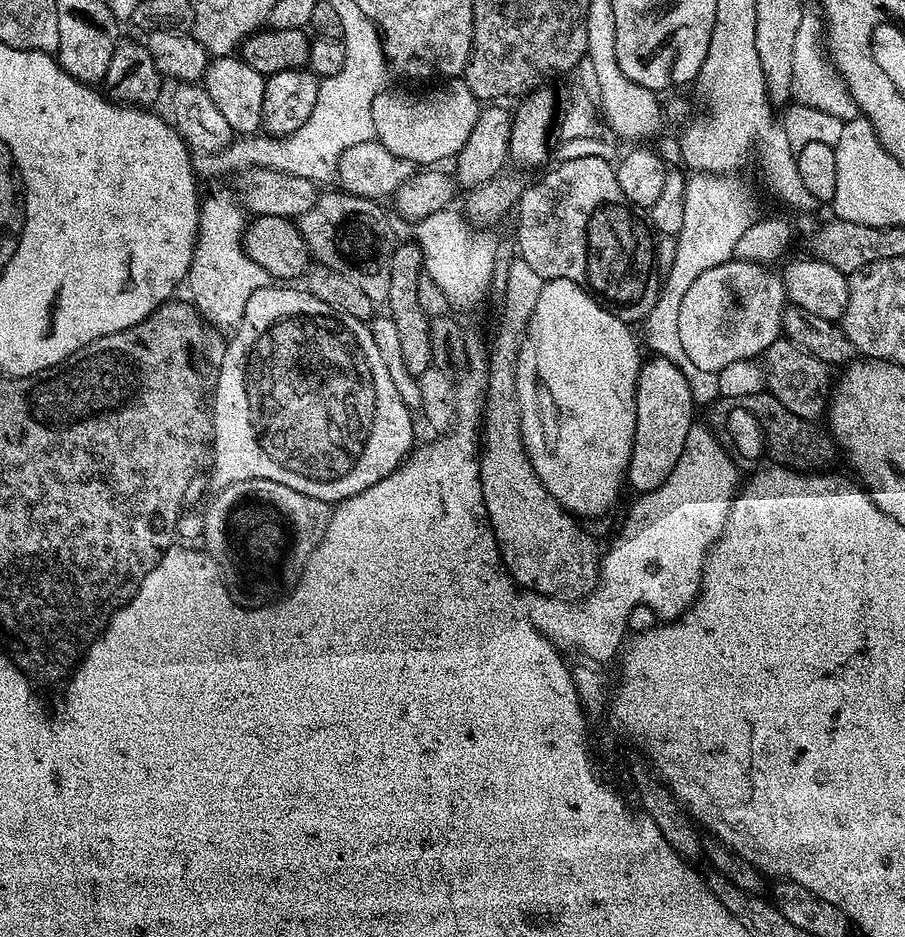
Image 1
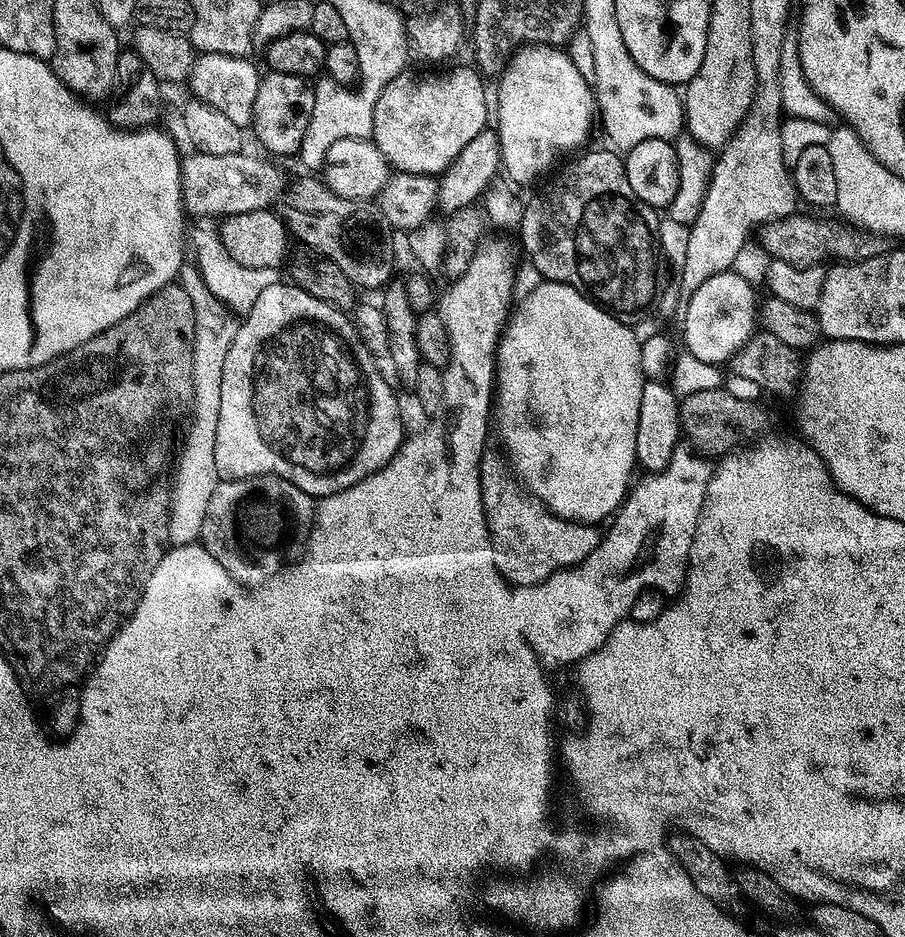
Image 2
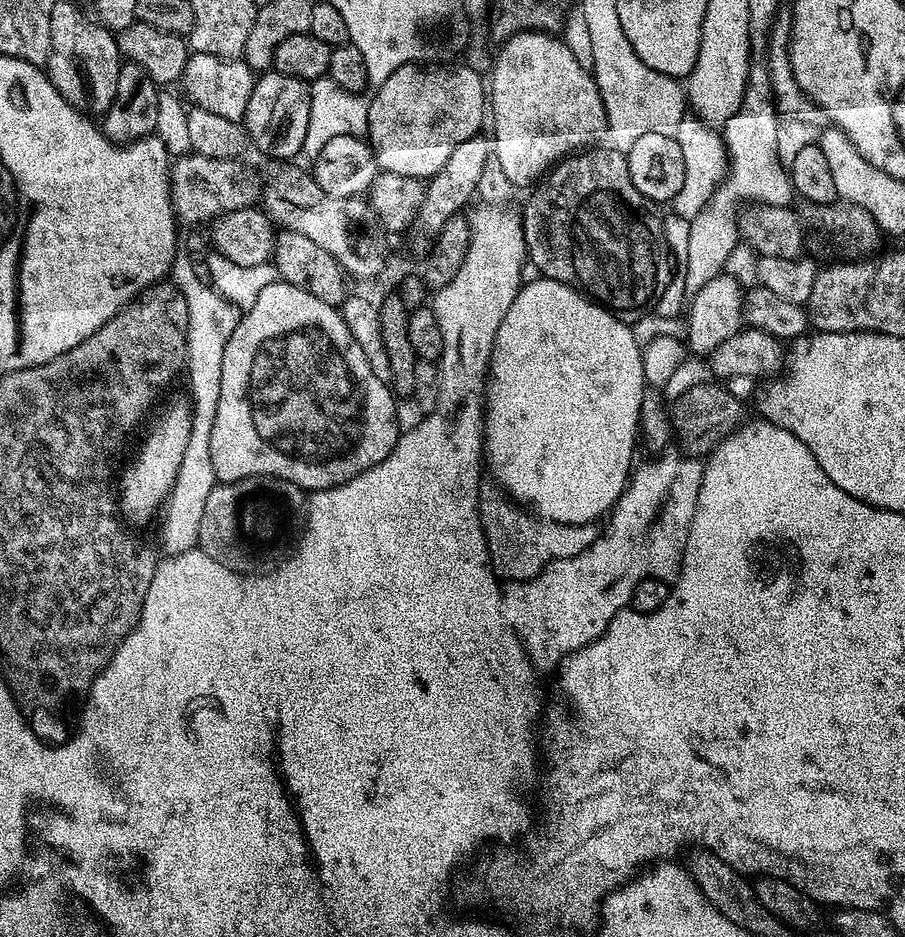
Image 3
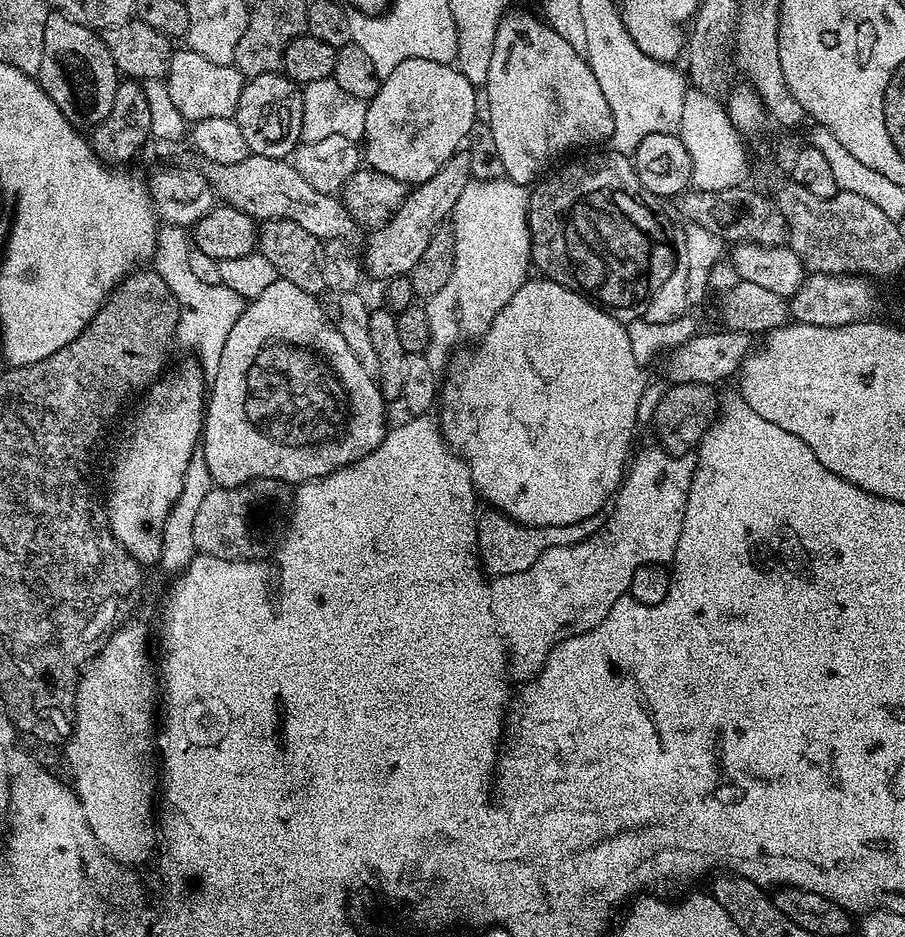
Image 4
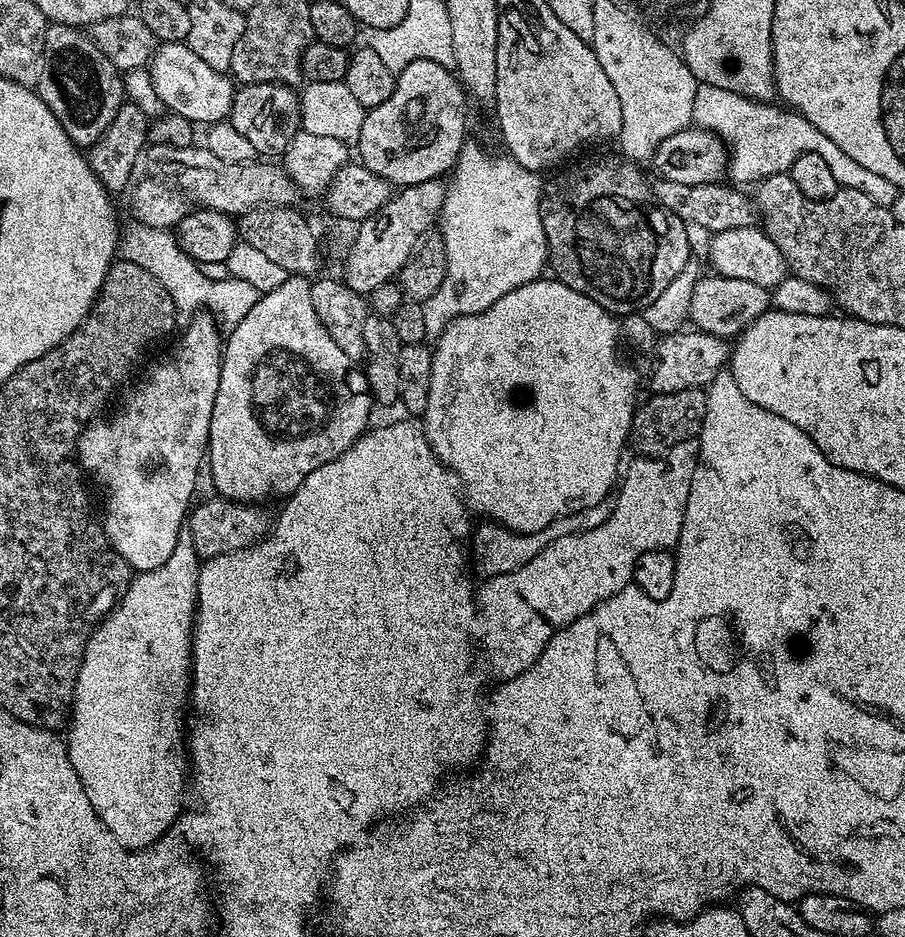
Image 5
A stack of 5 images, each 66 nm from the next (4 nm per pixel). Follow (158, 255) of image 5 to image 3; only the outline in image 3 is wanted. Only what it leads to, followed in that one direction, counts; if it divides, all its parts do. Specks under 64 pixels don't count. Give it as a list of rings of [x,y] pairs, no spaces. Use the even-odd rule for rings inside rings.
[[[184,252],[177,253],[172,261],[170,278],[186,301],[187,310],[187,358],[186,377],[190,386],[190,407],[192,409],[189,444],[192,440],[210,440],[214,428],[214,417],[218,410],[218,394],[222,386],[222,357],[226,342],[237,328],[242,315],[241,309],[230,303],[216,289],[198,276],[191,260]]]

